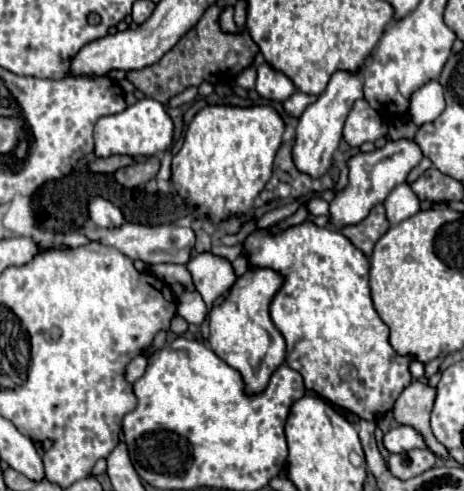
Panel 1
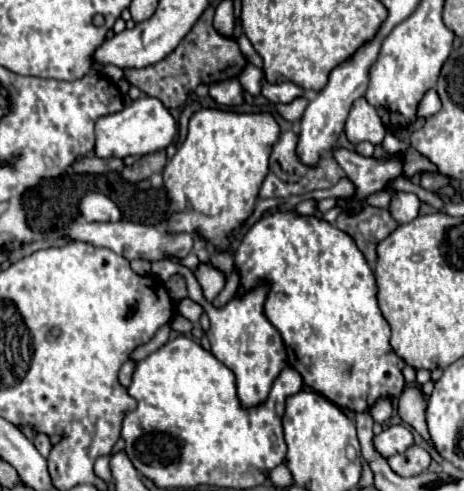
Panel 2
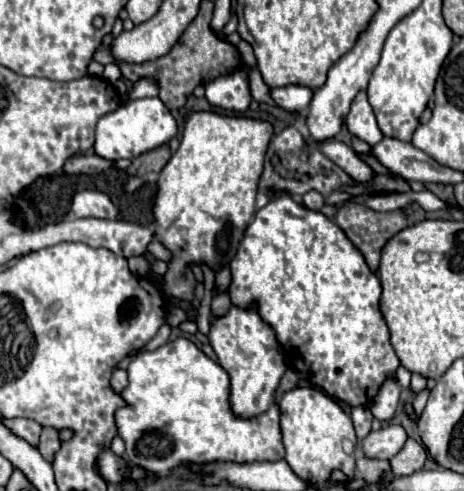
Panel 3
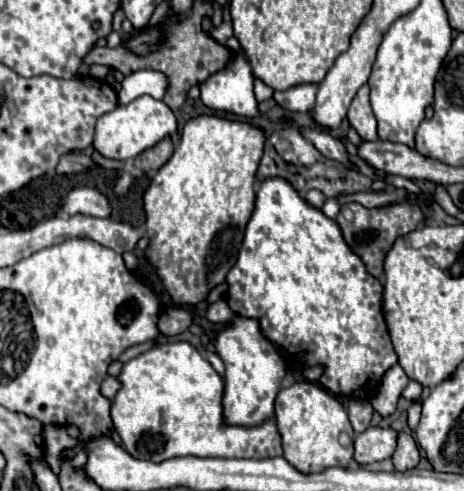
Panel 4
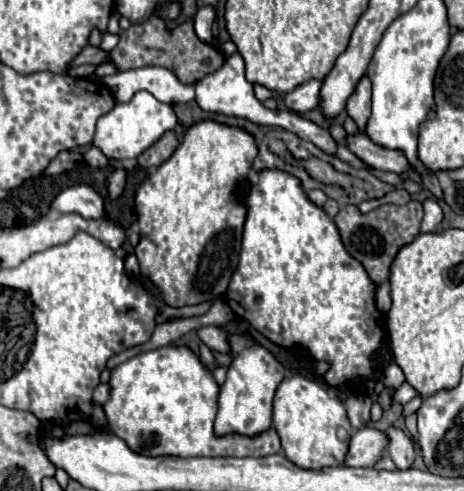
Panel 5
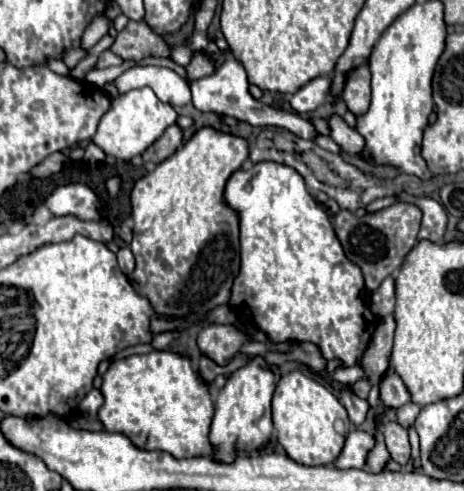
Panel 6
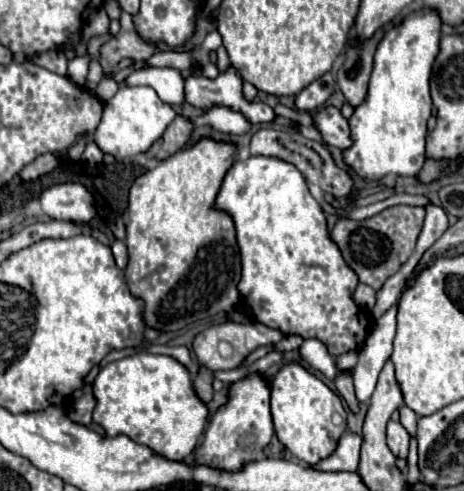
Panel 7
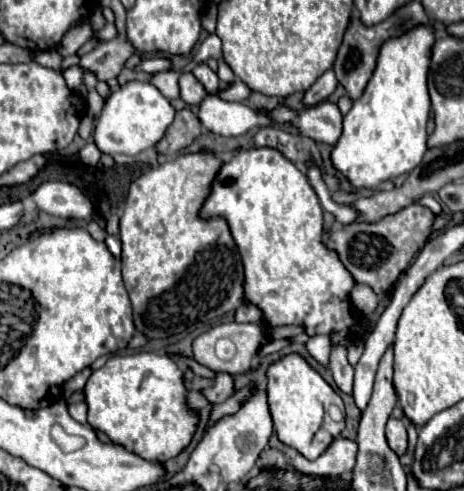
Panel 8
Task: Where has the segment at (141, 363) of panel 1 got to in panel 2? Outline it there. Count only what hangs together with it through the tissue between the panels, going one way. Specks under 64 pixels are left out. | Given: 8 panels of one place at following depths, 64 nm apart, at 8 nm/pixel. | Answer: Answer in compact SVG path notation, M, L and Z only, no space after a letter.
M126 361L119 370L118 379L123 386L130 386L132 382L132 374L135 369L135 362Z

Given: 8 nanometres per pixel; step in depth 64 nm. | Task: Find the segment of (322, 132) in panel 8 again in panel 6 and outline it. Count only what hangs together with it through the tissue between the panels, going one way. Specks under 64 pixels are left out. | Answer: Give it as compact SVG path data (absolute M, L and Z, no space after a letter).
M334 116L330 120L330 128L332 128L332 140L338 142L344 152L348 154L364 152L364 138L354 128L350 128L340 116Z

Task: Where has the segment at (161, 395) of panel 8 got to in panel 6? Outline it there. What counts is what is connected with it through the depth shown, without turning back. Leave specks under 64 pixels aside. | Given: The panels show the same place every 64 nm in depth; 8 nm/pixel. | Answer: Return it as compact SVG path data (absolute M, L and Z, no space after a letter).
M152 350L116 360L104 374L100 390L104 404L98 416L104 428L128 436L136 448L168 452L174 458L216 454L208 438L214 416L210 384L202 380L190 356L172 350Z

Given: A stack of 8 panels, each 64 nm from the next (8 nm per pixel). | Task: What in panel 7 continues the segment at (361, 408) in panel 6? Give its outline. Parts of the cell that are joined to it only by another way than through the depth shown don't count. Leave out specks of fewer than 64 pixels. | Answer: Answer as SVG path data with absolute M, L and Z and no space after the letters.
M340 374L338 378L336 378L336 388L338 388L338 392L340 392L340 396L344 398L344 402L348 404L348 408L350 408L350 412L358 412L360 410L360 402L358 402L358 398L356 398L356 394L354 394L354 388L352 388L352 376L350 374Z

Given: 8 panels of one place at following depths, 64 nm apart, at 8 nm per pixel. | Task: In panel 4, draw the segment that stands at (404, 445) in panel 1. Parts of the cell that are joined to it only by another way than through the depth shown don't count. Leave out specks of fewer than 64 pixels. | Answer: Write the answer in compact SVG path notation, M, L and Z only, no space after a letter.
M368 428L354 438L354 460L358 464L372 464L394 454L398 432L394 428Z

